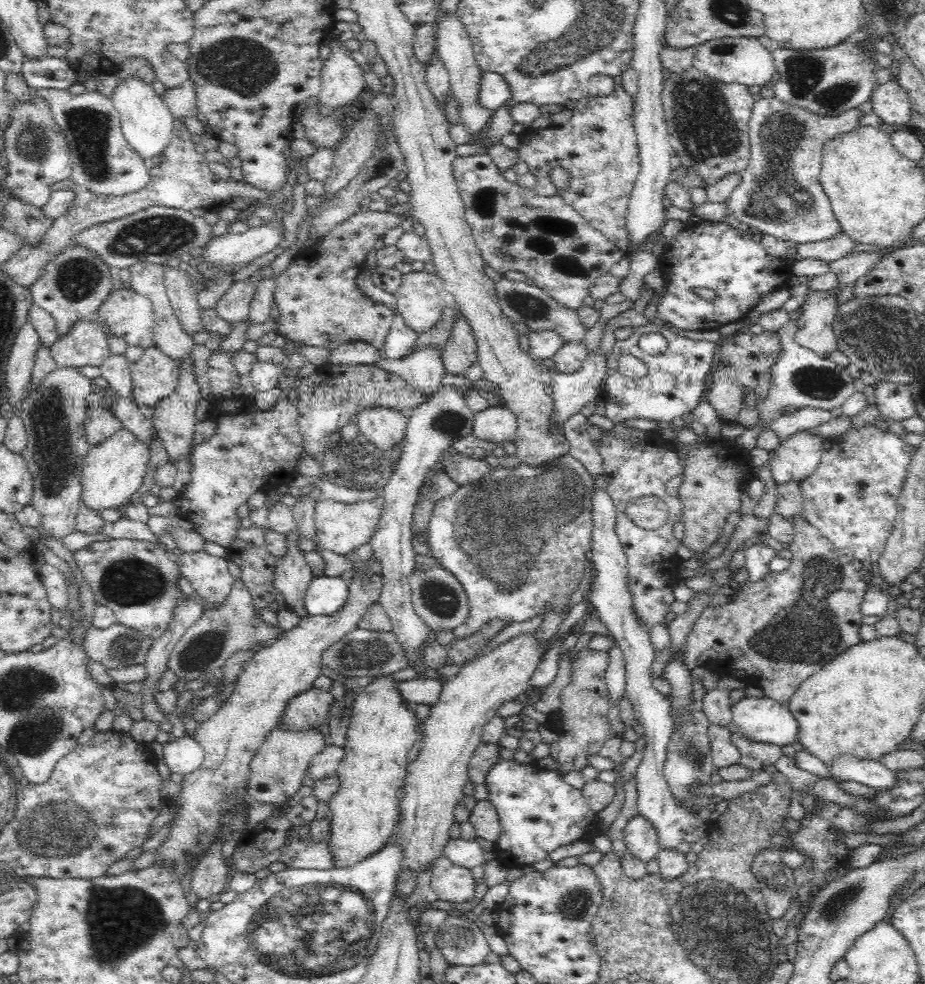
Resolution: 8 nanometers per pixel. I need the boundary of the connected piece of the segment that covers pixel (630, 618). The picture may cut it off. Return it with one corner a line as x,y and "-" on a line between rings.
595,484
592,492
593,529
591,530
592,560
595,565
595,577
587,600
596,608
599,619
606,625
611,636
623,652
625,662
626,688
625,698
634,707
635,719
642,725
646,735
646,746
642,754
642,762
638,766
635,779
637,780
637,810
644,816
658,835
658,845
661,848
675,850
683,842
686,834
702,827
702,821
695,811
688,812
680,808
672,796
667,780
663,774
666,762
666,748
673,734
673,718
668,696
655,690
652,684
650,667
655,657
655,648
650,643
648,629
639,624
637,616
631,610
631,594
627,588
627,561
623,554
622,545
615,531
617,514
609,494

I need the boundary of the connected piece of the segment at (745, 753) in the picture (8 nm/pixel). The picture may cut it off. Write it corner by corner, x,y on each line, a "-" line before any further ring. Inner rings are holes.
738,731
731,734
732,744
740,751
740,765
744,769
756,771
775,764
787,751
775,745
766,745
762,742
750,741

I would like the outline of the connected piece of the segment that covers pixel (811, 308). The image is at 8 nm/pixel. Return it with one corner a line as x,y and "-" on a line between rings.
810,290
796,322
795,342
816,354
821,361
838,350
833,322
838,310
836,295
828,291

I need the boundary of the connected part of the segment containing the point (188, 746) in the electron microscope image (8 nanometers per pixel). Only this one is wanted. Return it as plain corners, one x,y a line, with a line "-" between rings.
183,737
172,742
166,742
164,746
164,763
172,773
190,774
204,760
204,750
192,737

